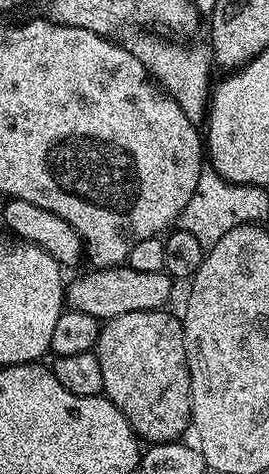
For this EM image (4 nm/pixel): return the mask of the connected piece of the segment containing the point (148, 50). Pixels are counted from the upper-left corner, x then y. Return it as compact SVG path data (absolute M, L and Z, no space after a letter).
M153 33L134 34L137 36L134 37L133 43L130 42L128 44L128 48L129 48L130 53L132 55L134 55L135 57L139 57L139 61L143 61L143 65L145 66L145 68L147 68L147 70L149 70L150 75L153 76L158 88L160 88L160 90L164 91L165 94L171 96L171 98L174 99L174 101L177 102L177 104L180 105L180 107L183 109L183 113L187 113L187 117L189 119L194 120L194 121L200 121L200 119L204 120L206 118L206 115L207 115L207 108L208 108L209 101L211 98L211 82L209 83L209 67L211 68L210 52L208 50L206 50L206 48L204 46L202 46L203 48L201 48L201 47L189 47L189 46L193 46L193 45L186 45L184 42L181 42L181 41L169 41L169 42L173 42L173 43L164 43L163 40L156 39L155 36L149 35L149 34L153 34Z

